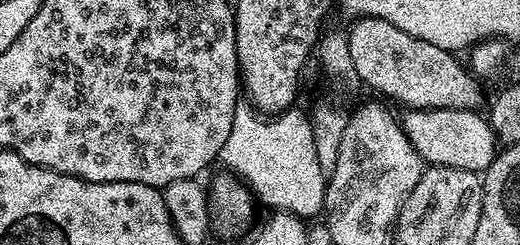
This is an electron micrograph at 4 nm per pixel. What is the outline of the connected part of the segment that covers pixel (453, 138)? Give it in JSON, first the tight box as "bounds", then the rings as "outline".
{"bounds":[402,110,497,172],"outline":[[[412,110],[402,115],[403,131],[424,163],[484,172],[497,153],[497,139],[488,119],[474,110]]]}

